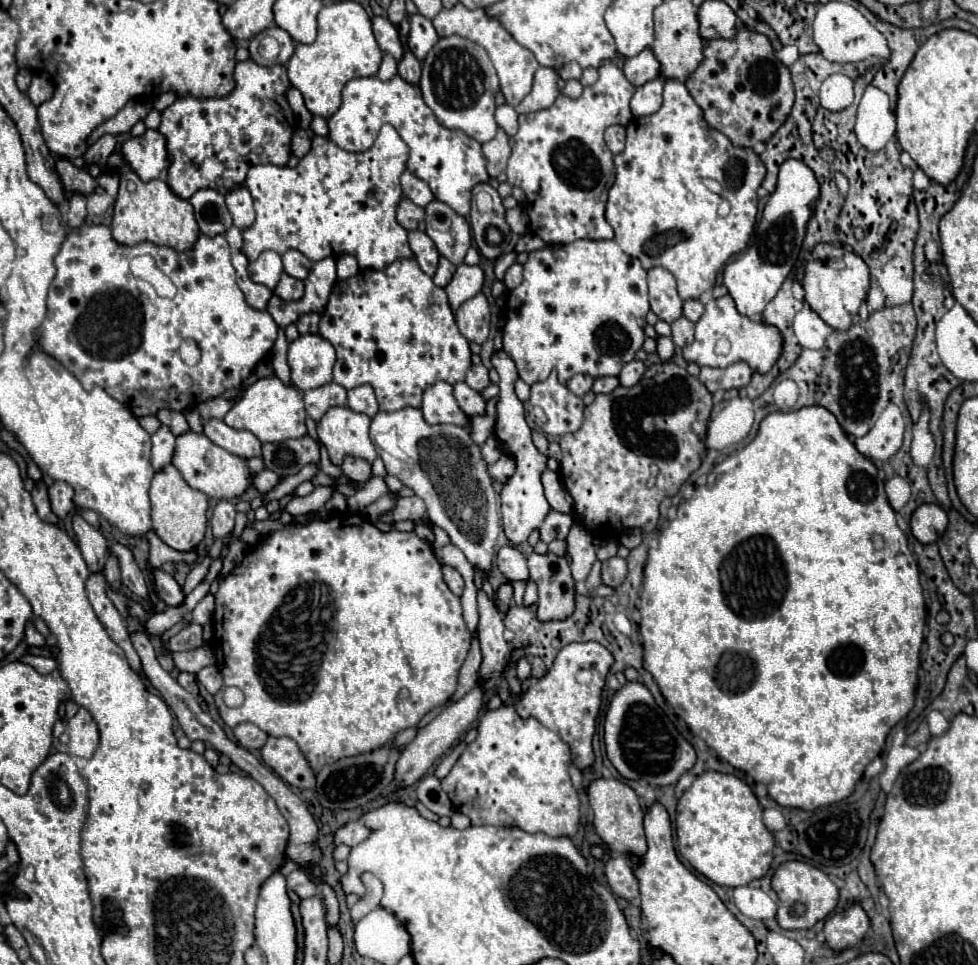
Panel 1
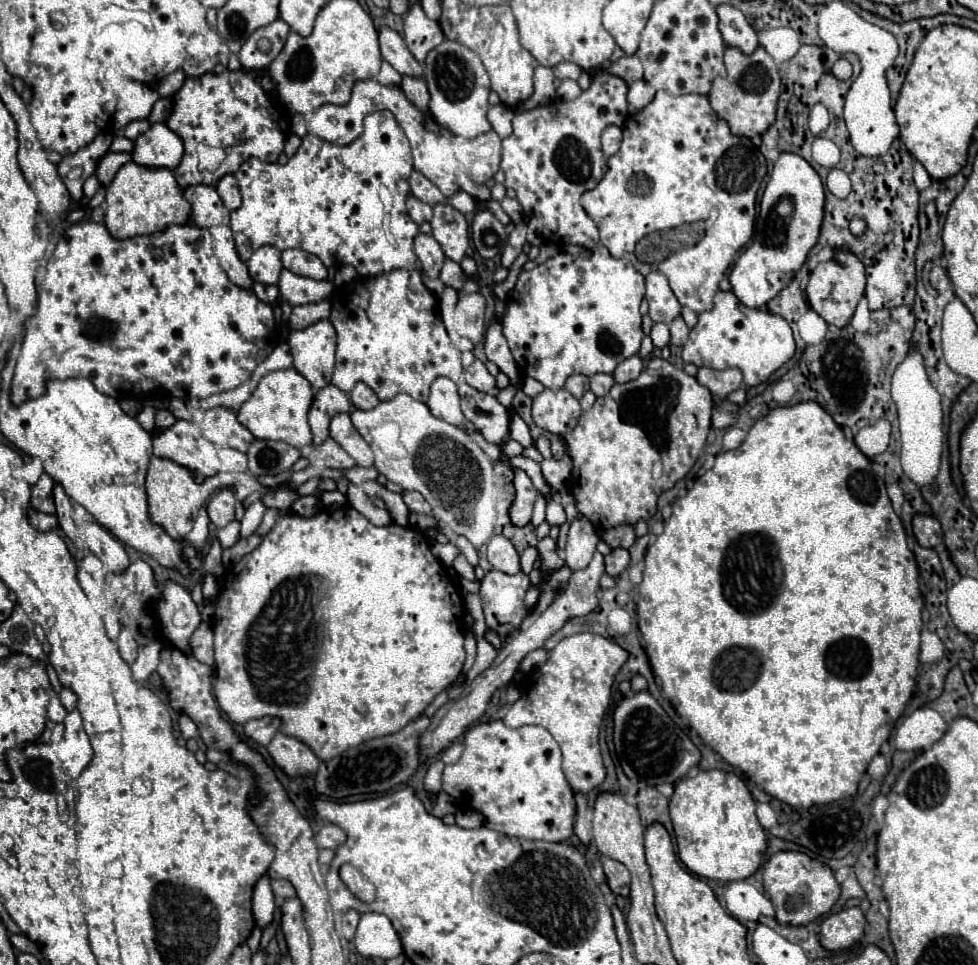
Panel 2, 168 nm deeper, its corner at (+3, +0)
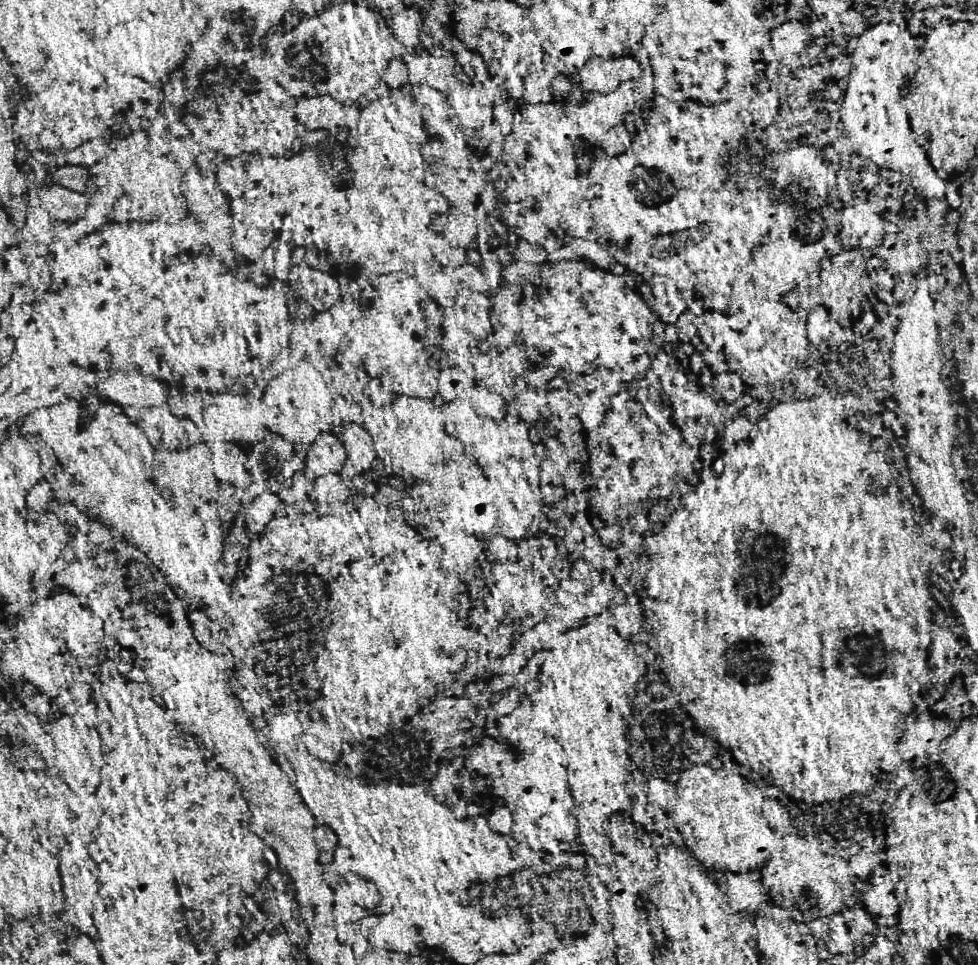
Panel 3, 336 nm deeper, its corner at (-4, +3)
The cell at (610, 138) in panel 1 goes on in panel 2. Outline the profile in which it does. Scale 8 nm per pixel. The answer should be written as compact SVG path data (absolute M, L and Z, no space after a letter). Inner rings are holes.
M606 126L602 132L602 152L604 156L612 156L616 154L616 150L620 150L620 142L622 142L622 128L618 126Z

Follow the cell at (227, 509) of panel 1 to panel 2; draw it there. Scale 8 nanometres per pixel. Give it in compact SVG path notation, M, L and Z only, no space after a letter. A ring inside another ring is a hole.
M226 488L226 490L220 490L212 496L212 500L208 502L206 510L208 510L208 516L210 516L210 522L216 526L216 528L224 528L228 522L234 520L234 494Z

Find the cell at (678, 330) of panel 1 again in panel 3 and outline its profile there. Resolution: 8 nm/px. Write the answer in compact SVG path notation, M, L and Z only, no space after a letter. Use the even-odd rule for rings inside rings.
M685 311L683 315L679 315L679 319L673 323L673 327L675 327L675 333L677 333L677 339L679 341L689 341L695 333L697 333L697 329L695 329L695 323L693 323L693 319L695 319L695 315L691 313L691 311Z

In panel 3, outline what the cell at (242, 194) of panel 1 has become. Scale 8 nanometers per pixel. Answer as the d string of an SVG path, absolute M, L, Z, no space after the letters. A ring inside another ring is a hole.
M227 159L227 161L217 169L215 179L217 179L221 191L223 191L229 199L241 195L241 191L243 191L243 167L241 167L241 161L239 161L239 159Z

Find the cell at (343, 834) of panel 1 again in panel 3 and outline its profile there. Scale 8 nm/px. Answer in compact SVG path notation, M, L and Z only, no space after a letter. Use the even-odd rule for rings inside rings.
M319 823L319 825L317 825L317 837L319 837L319 845L321 845L321 849L331 853L331 851L333 851L333 847L335 847L335 843L337 843L335 833L333 833L327 825Z

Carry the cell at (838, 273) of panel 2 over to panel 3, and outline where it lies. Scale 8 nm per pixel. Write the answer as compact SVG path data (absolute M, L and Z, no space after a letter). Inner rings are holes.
M847 249L847 251L823 258L820 265L817 289L821 293L823 307L827 307L827 311L831 311L831 317L837 321L837 325L851 327L853 321L859 317L865 297L869 293L869 277L867 277L867 269L865 269L865 259L859 251Z

